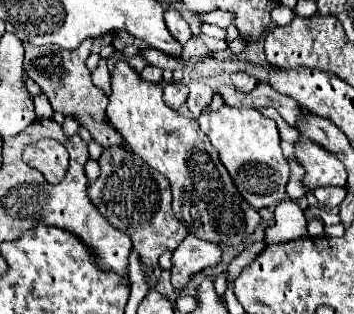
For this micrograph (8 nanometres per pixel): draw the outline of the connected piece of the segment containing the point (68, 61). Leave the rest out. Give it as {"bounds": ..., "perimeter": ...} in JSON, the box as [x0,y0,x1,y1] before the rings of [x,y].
{"bounds":[24,39,124,147],"perimeter":[[[90,39],[80,43],[80,47],[74,49],[74,51],[66,51],[58,45],[36,47],[32,43],[24,43],[24,47],[26,47],[24,69],[26,69],[28,77],[42,87],[42,91],[46,93],[54,111],[62,113],[64,117],[72,115],[74,119],[78,119],[78,123],[82,127],[86,127],[90,131],[92,139],[96,143],[100,143],[102,147],[110,147],[114,143],[124,143],[122,135],[118,135],[116,129],[112,129],[104,123],[104,111],[106,111],[106,105],[108,105],[108,97],[106,97],[104,91],[100,91],[92,85],[90,71],[86,67],[86,59],[88,59],[90,47],[92,47]]]}

